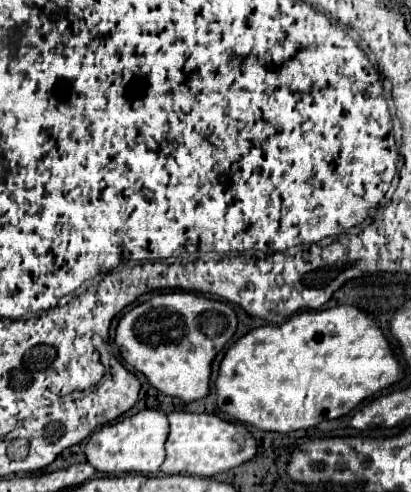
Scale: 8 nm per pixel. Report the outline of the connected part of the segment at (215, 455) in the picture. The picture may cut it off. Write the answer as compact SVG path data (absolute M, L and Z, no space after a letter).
M172 412L170 434L166 440L166 460L162 464L164 474L188 474L188 476L216 476L232 470L256 456L258 444L244 424L226 422L216 414L190 414Z

